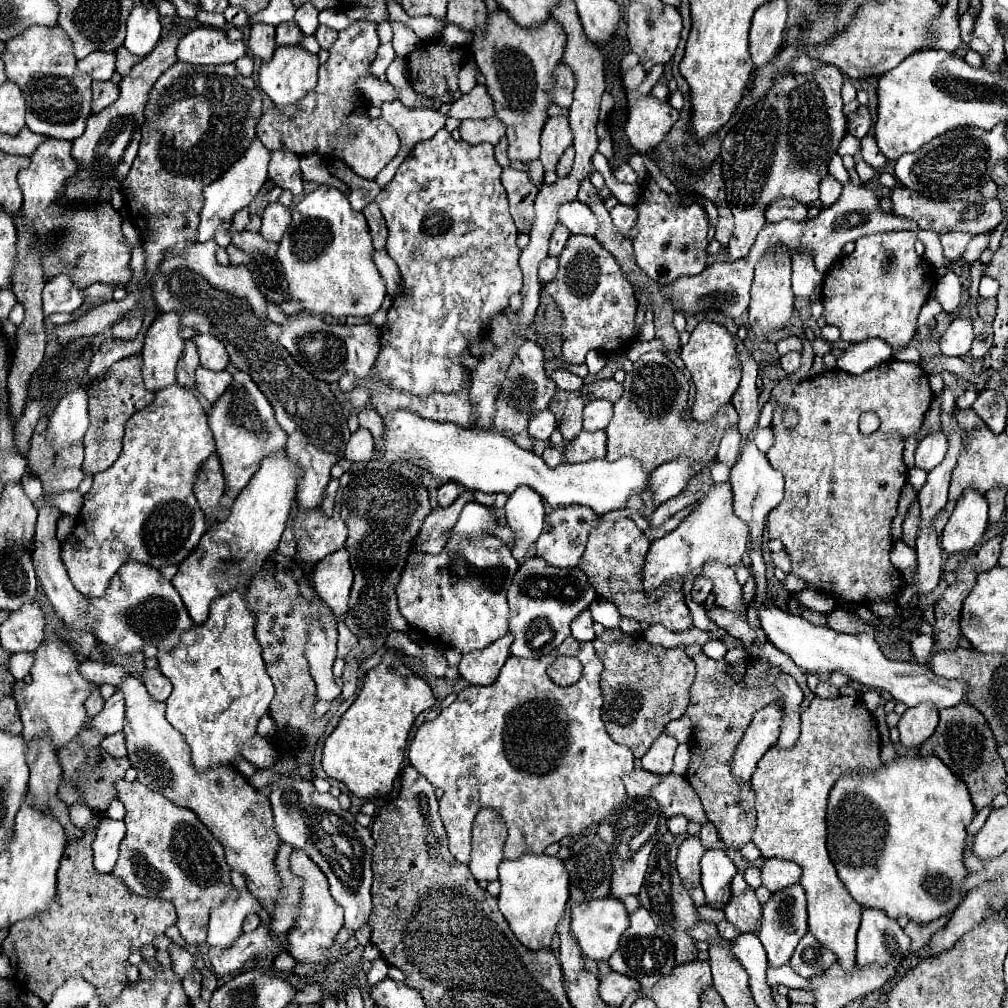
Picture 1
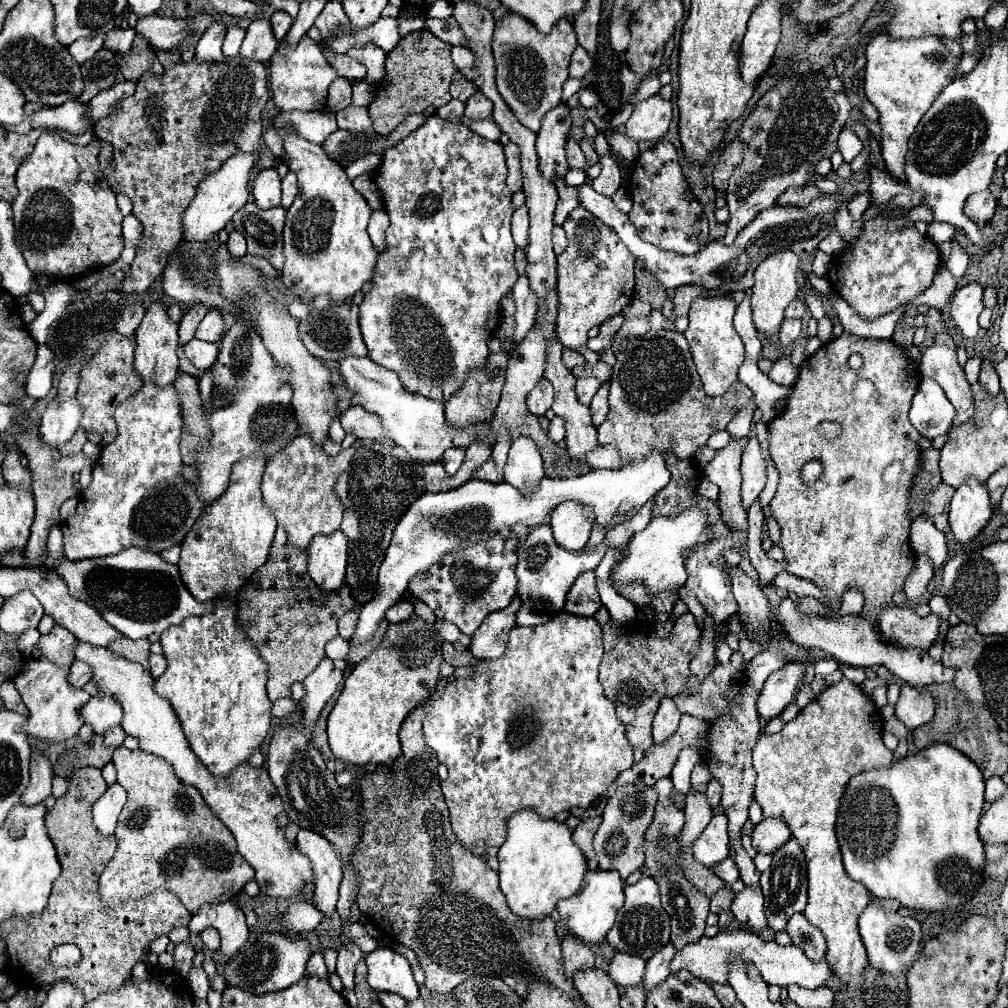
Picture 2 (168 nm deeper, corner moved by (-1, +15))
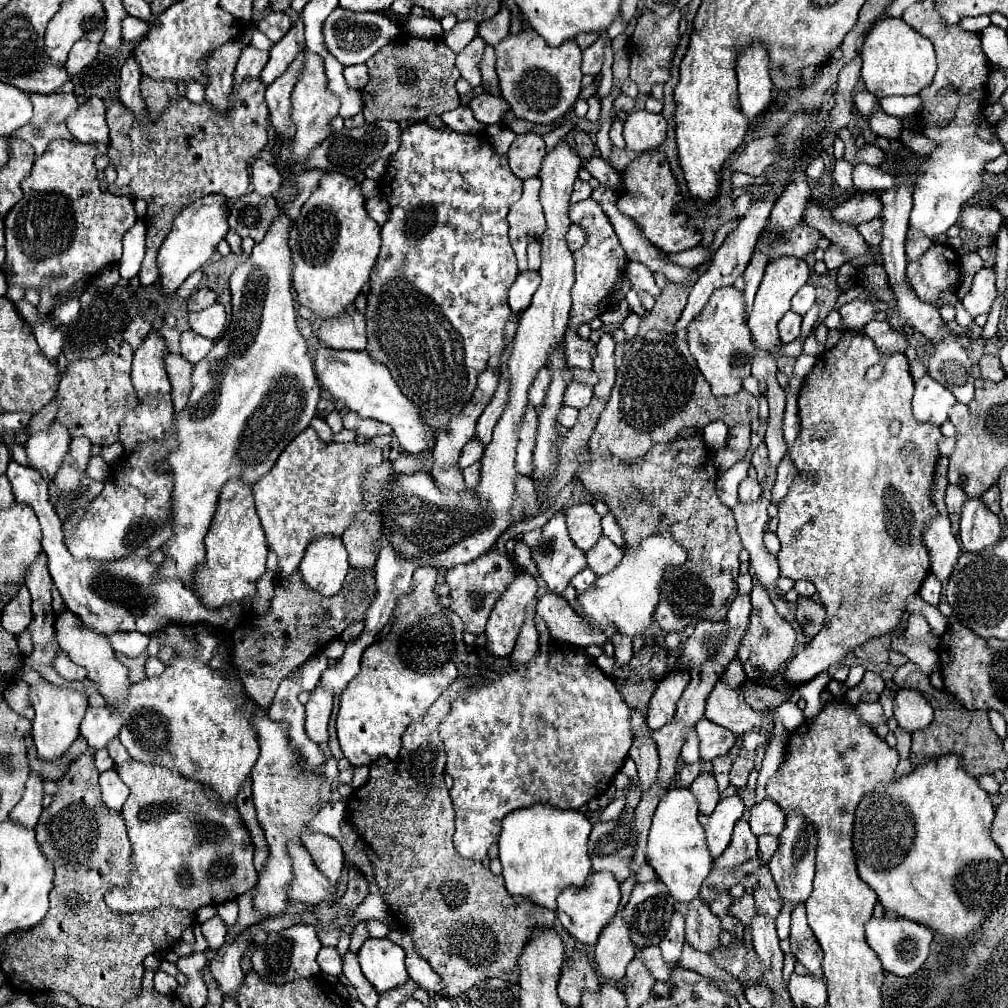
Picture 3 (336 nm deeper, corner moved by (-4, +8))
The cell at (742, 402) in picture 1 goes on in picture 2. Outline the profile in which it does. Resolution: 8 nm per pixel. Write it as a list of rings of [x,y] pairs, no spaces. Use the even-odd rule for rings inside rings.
[[[752,402],[750,406],[742,408],[742,410],[738,412],[738,416],[734,416],[734,418],[730,420],[730,424],[728,424],[726,430],[728,430],[732,436],[736,436],[736,438],[746,438],[746,436],[750,436],[754,410],[756,410],[756,404],[754,404],[754,402]]]

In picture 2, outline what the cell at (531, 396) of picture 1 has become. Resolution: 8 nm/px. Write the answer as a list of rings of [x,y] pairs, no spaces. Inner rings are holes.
[[[520,276],[518,282],[514,284],[514,300],[516,300],[516,328],[514,328],[514,346],[518,346],[528,332],[534,326],[534,318],[536,318],[536,298],[532,296],[532,290],[528,286],[528,278]]]

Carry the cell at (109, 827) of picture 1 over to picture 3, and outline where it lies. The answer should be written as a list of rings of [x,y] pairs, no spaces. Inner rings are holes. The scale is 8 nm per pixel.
[[[107,769],[101,773],[99,787],[101,787],[101,795],[103,795],[105,805],[113,811],[121,811],[127,795],[129,795],[129,787],[121,781],[121,777],[117,775],[115,769]]]

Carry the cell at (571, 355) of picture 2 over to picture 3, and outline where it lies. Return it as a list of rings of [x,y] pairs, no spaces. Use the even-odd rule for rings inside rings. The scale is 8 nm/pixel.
[[[571,323],[567,325],[565,343],[567,343],[567,365],[591,369],[593,357],[595,357],[595,343],[589,339],[581,339],[577,331],[571,327]]]

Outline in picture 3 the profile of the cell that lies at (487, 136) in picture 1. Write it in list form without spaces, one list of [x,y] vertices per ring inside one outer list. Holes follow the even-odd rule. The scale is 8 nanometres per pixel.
[[[481,93],[469,101],[469,107],[475,113],[475,119],[491,125],[499,123],[503,111],[509,111],[509,103],[501,95],[491,95],[491,93]]]

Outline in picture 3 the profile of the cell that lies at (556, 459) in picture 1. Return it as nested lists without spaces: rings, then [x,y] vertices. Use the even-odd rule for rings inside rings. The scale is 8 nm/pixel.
[[[563,407],[557,421],[559,421],[563,427],[571,429],[571,427],[575,425],[575,421],[577,421],[577,409],[573,409],[573,407]]]

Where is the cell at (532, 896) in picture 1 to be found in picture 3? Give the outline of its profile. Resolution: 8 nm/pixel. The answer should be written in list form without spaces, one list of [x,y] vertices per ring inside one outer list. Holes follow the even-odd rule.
[[[535,803],[505,815],[499,835],[502,875],[511,895],[529,897],[533,903],[555,909],[555,899],[563,887],[581,887],[591,873],[587,841],[591,821],[573,809],[557,809],[549,803]]]

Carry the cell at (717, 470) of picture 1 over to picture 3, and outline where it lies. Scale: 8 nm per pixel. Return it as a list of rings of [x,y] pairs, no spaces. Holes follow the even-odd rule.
[[[721,419],[707,423],[707,427],[703,427],[705,445],[711,447],[711,449],[725,447],[727,445],[727,431],[729,431],[729,427]]]

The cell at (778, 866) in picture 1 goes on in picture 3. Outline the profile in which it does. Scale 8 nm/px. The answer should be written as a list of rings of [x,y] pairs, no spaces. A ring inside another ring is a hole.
[[[765,797],[761,803],[755,803],[751,807],[749,825],[755,835],[771,833],[777,837],[785,827],[785,813],[781,811],[781,807],[777,803],[773,803],[769,797]]]

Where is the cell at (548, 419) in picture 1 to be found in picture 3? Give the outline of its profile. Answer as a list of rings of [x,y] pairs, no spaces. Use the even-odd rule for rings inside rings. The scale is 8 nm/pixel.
[[[541,367],[539,373],[535,375],[531,387],[529,387],[529,401],[531,401],[535,407],[543,405],[543,399],[545,399],[547,387],[549,387],[549,381],[551,381],[551,373],[547,371],[547,367]]]

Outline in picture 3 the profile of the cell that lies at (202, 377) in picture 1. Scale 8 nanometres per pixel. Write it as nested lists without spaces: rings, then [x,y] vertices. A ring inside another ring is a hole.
[[[187,329],[187,331],[181,333],[179,347],[181,347],[181,355],[195,365],[195,363],[199,363],[199,361],[207,355],[207,351],[213,347],[213,341],[207,339],[207,337],[203,337],[203,335],[197,335],[197,333],[191,331],[191,329]]]

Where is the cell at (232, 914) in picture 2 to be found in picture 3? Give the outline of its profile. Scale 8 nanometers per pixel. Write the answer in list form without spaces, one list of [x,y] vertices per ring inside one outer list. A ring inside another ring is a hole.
[[[237,941],[237,943],[227,943],[223,949],[217,951],[217,957],[211,961],[211,973],[217,979],[221,991],[225,997],[237,1001],[241,987],[245,985],[245,975],[241,971],[241,955],[249,943]]]

